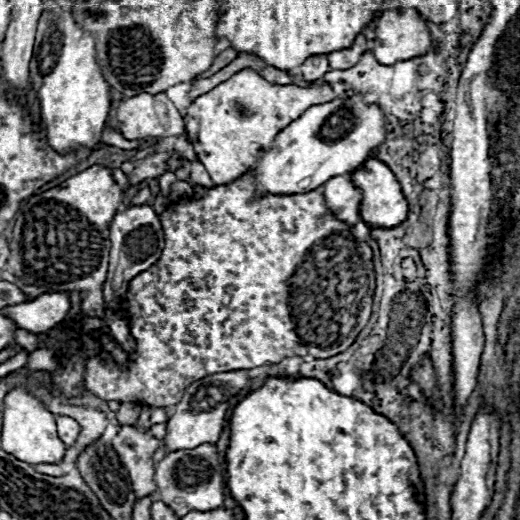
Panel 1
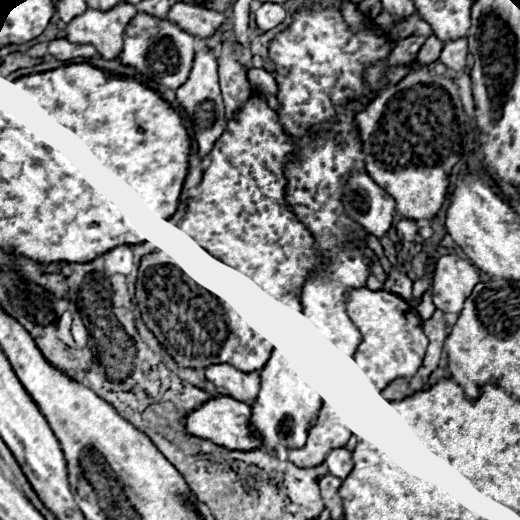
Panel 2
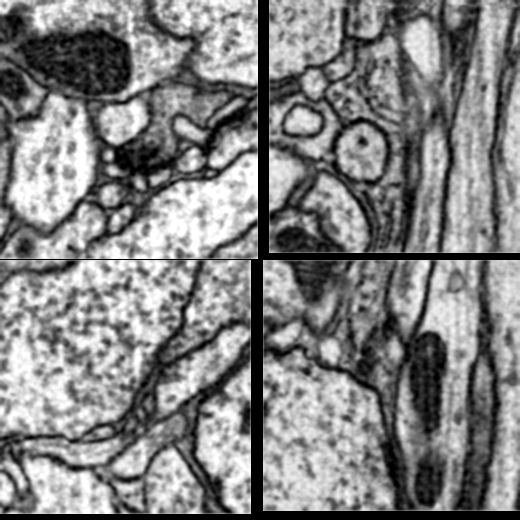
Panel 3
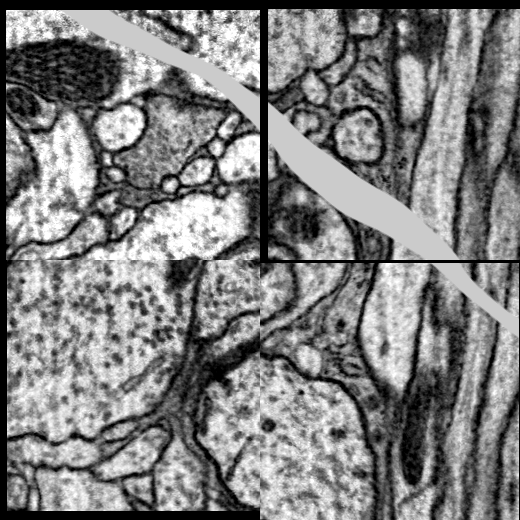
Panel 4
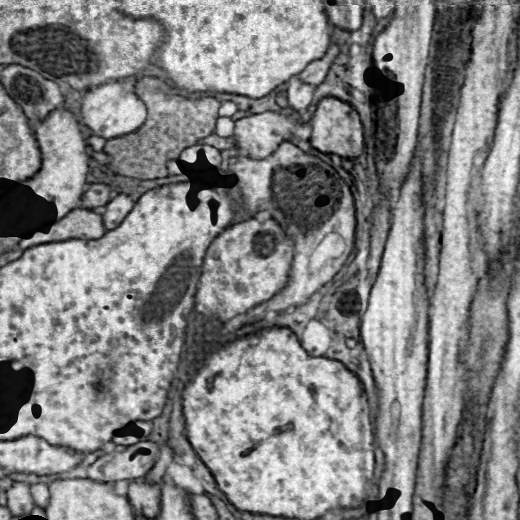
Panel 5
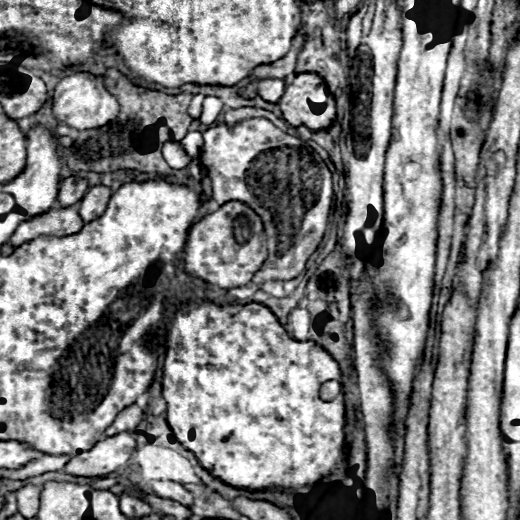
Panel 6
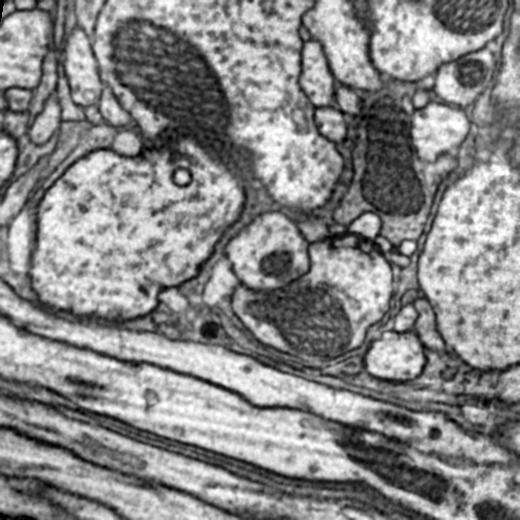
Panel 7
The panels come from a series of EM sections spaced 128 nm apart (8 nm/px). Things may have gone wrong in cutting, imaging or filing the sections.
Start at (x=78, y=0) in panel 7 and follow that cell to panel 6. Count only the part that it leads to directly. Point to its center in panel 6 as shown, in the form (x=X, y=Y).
(x=45, y=463)

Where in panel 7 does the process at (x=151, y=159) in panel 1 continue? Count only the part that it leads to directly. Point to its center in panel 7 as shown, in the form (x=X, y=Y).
(x=346, y=100)

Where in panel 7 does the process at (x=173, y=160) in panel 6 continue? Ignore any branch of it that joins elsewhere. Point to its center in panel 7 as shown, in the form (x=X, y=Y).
(x=367, y=226)

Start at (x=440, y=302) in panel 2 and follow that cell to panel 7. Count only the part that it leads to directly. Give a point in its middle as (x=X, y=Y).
(x=437, y=128)

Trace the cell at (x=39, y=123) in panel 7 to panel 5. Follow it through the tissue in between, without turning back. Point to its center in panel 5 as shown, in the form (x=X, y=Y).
(x=203, y=510)

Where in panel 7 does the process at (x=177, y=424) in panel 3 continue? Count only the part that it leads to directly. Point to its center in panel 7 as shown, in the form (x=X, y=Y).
(x=78, y=65)

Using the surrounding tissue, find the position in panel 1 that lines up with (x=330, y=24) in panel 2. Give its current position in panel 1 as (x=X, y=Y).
(x=40, y=382)

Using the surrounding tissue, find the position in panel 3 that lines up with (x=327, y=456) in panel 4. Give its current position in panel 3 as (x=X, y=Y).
(x=336, y=448)

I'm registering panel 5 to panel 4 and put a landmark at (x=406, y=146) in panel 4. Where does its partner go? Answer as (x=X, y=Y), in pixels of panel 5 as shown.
(x=391, y=149)

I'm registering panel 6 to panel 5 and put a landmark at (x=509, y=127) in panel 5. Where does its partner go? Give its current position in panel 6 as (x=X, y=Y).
(x=486, y=109)

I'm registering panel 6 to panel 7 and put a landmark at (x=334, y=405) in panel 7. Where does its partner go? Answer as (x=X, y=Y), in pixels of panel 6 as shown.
(x=365, y=142)

